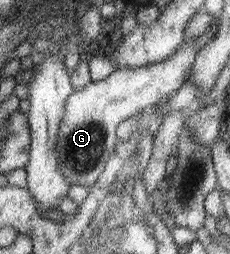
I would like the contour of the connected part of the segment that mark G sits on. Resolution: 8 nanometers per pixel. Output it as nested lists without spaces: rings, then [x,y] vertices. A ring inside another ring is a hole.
[[[187,37],[182,45],[167,60],[159,64],[145,65],[132,69],[117,69],[111,76],[101,82],[90,82],[81,90],[76,90],[70,97],[66,106],[65,116],[63,117],[60,130],[60,143],[58,144],[59,162],[62,164],[66,179],[71,184],[81,184],[91,188],[101,173],[106,169],[105,165],[109,162],[111,154],[116,151],[118,126],[130,117],[135,117],[145,108],[150,108],[153,104],[175,96],[178,90],[187,82],[188,72],[194,66],[198,52],[200,51],[193,44],[197,42],[197,37]]]

